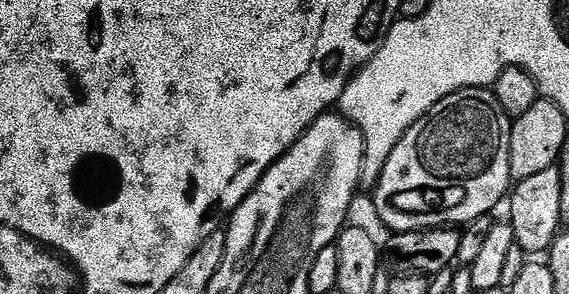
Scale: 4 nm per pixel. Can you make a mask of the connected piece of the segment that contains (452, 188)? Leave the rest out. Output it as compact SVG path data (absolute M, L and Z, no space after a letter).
M489 89L462 90L445 98L421 122L416 123L394 146L392 156L377 175L374 210L395 235L443 228L466 228L478 218L487 217L511 193L510 128L512 119L500 108Z

